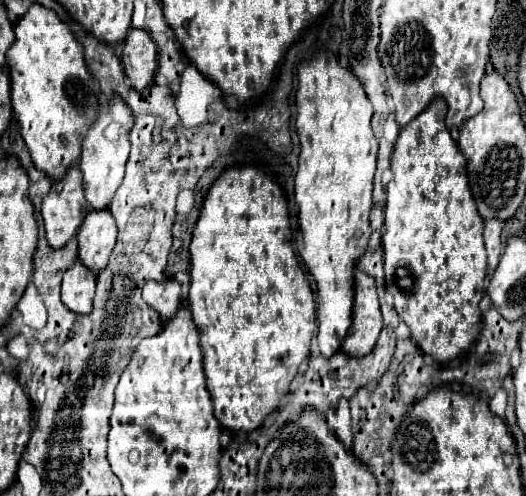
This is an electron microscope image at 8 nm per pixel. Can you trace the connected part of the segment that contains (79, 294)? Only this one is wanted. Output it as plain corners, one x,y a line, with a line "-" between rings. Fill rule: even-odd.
76,261
66,269
62,279
62,303
74,313
90,313
96,287
96,273
82,261

